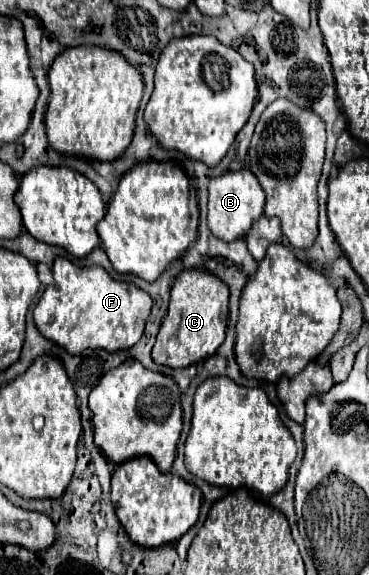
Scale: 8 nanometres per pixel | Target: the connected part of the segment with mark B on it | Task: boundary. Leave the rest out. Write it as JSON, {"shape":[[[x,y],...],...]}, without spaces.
{"shape":[[[250,169],[240,171],[228,171],[222,177],[216,177],[210,181],[210,201],[208,201],[208,225],[210,231],[222,239],[222,241],[234,241],[242,239],[254,221],[258,221],[264,213],[266,195],[260,187],[256,175]]]}

